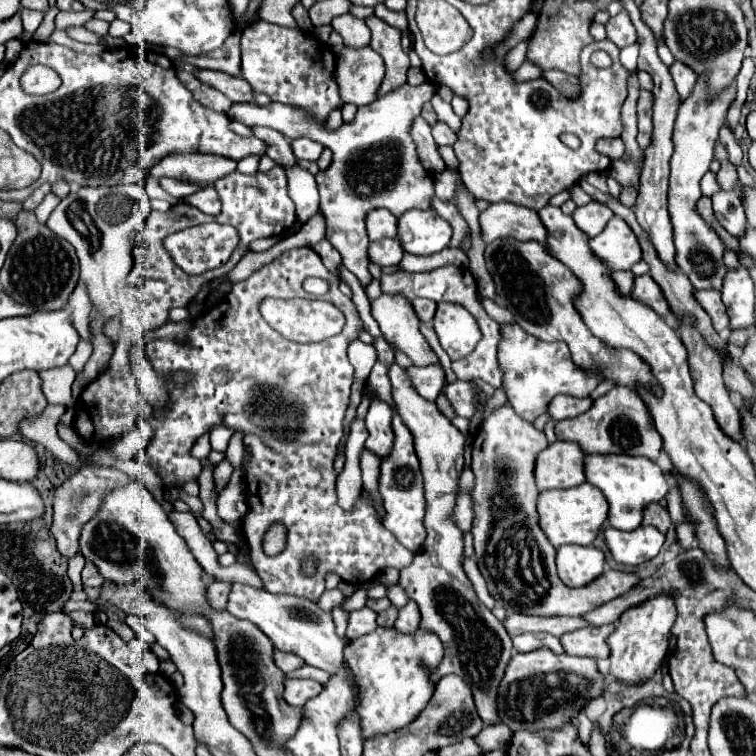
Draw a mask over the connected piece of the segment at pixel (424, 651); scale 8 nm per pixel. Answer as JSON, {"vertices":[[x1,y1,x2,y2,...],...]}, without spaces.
{"vertices":[[378,625,376,631,350,641,344,649,344,657,360,689,358,715,362,717,364,737,372,737,408,725,426,707,434,693,430,675,444,657,444,645,426,629,404,635,402,631,396,631,396,627]]}

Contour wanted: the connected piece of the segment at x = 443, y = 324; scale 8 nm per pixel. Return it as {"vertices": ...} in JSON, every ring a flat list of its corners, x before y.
{"vertices":[[438,303,434,331,452,361,466,357,482,337,474,317,462,305,454,303]]}

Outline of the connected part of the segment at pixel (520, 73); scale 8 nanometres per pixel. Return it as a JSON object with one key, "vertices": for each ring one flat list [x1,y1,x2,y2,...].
{"vertices":[[528,59,524,61,524,65,520,65,516,71,514,71,514,79,516,81,528,81,528,79,536,79,536,77,542,77,542,69,536,67,534,63,528,63]]}

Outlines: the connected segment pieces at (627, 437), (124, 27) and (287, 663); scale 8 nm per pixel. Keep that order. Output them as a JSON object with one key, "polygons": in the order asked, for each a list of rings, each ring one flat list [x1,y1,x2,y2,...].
{"polygons":[[[614,387,606,395,594,401,594,405,572,417,556,423,556,439,560,441,576,441,586,455,590,453,626,453,626,455,642,455,652,461,658,459,662,451,662,437,656,431,654,419,644,405,644,401,628,387]],[[116,19,110,24,108,34,112,37,123,38,127,33,138,30,138,27,132,27,128,21,122,21,122,19]],[[274,651,274,661,276,661,276,665,278,665,284,673,296,671,298,667,302,667,302,665,304,665,304,661,302,661,298,655,282,653,282,651]]]}

